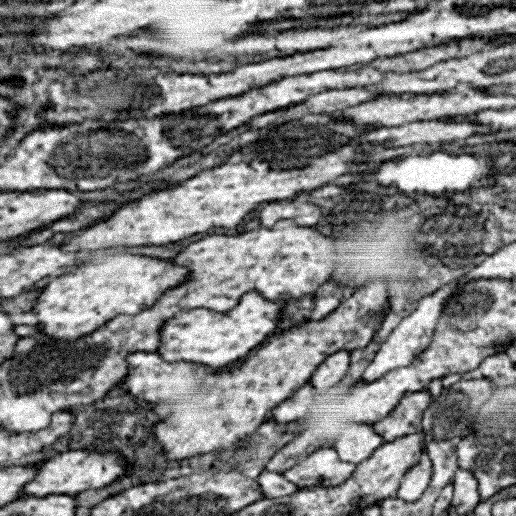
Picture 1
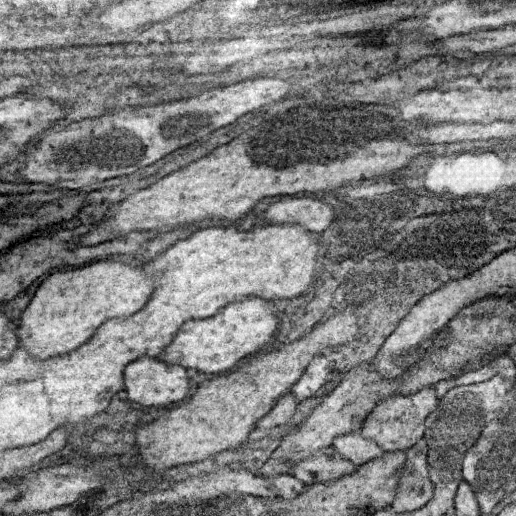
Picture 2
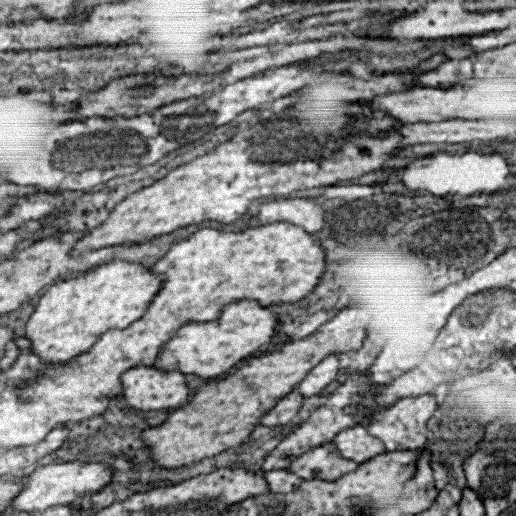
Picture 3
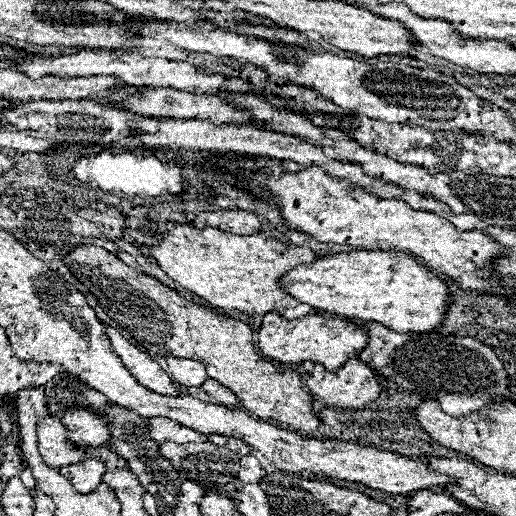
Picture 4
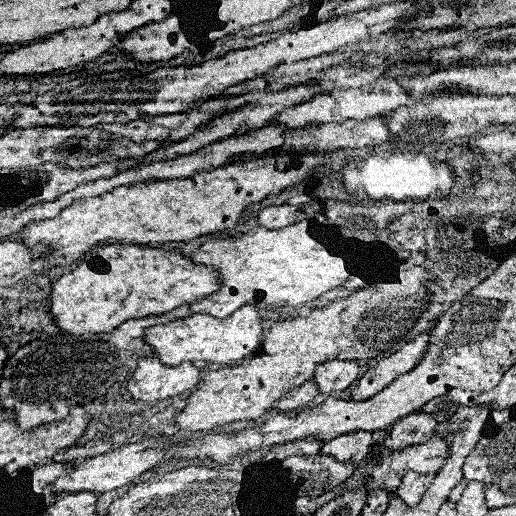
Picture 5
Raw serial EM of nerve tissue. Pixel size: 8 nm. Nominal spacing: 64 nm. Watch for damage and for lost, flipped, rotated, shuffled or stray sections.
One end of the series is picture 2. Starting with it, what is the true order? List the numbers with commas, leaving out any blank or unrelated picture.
2, 3, 1, 5, 4

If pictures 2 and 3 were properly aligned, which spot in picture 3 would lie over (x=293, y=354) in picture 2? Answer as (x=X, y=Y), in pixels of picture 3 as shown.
(x=297, y=355)

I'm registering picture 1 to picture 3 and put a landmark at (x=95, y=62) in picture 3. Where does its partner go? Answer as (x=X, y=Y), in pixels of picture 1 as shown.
(x=85, y=55)

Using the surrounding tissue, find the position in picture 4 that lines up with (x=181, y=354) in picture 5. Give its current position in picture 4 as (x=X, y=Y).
(x=326, y=357)

